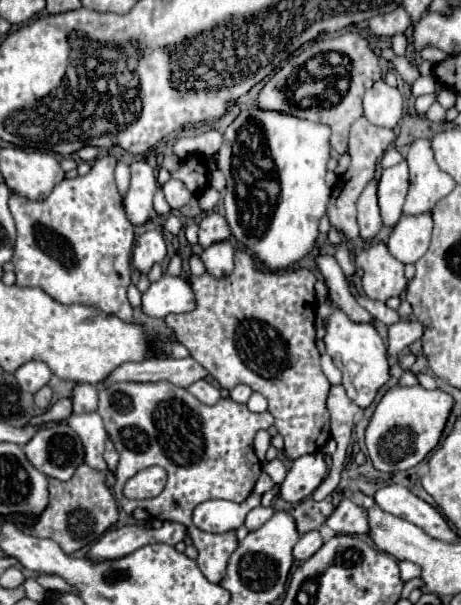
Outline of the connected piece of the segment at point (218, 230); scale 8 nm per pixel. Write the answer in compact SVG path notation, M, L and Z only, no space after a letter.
M210 212L202 218L202 222L198 224L198 242L202 248L208 248L210 244L214 242L220 242L220 240L228 240L230 238L230 228L228 228L228 222L216 214L216 212Z

